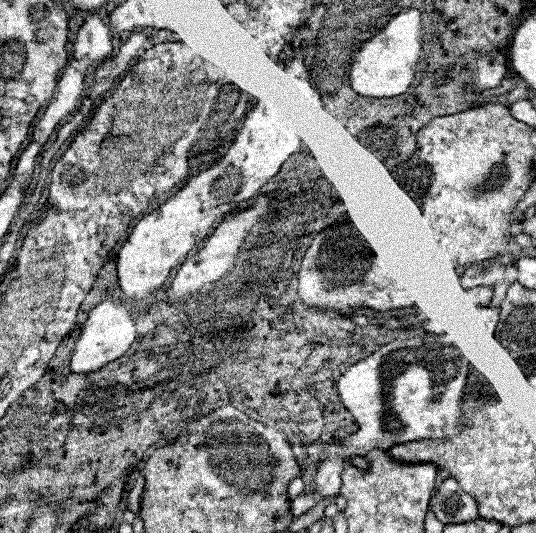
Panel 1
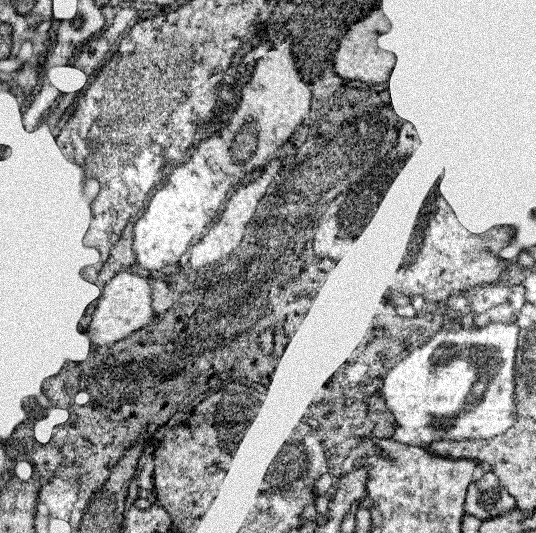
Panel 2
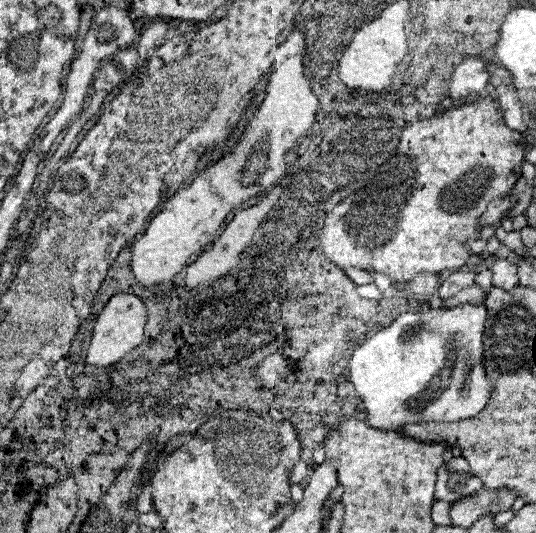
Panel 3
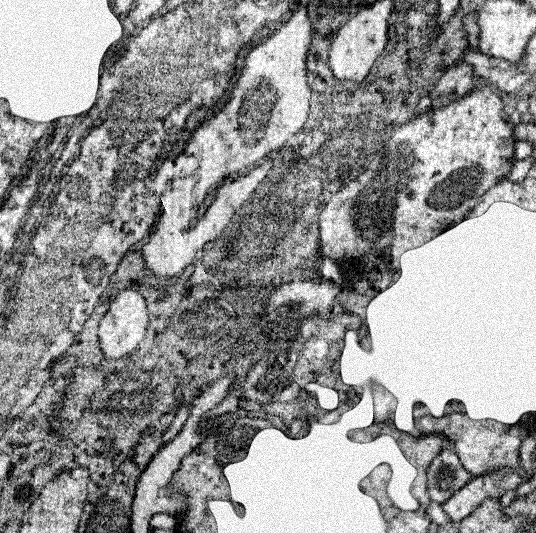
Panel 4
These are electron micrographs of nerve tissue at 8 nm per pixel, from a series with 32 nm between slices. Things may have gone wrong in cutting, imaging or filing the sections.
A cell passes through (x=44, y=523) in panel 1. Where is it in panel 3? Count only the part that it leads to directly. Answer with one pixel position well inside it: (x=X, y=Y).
(x=49, y=521)

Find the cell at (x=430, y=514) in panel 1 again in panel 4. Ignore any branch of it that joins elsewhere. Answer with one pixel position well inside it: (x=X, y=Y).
(x=436, y=513)

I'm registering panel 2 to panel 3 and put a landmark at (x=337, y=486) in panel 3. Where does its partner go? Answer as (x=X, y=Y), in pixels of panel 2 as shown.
(x=363, y=499)

